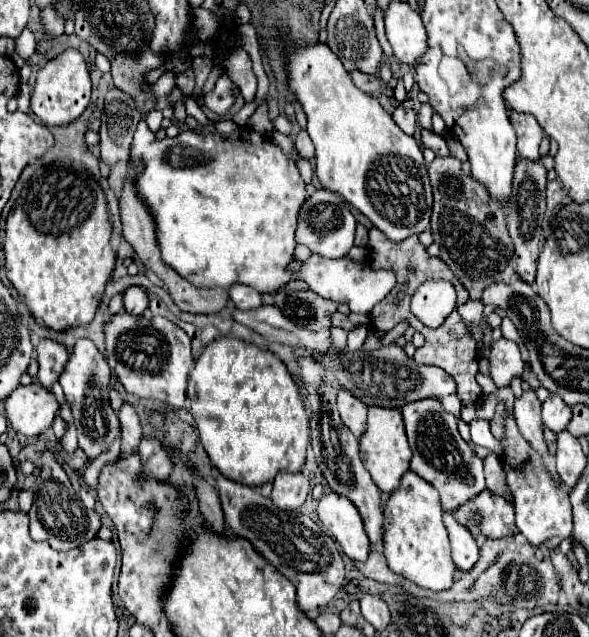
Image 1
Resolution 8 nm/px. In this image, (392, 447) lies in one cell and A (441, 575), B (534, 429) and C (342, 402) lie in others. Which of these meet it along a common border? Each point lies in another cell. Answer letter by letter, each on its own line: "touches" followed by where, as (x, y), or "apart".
A: touches (399, 482)
B: apart
C: touches (365, 424)

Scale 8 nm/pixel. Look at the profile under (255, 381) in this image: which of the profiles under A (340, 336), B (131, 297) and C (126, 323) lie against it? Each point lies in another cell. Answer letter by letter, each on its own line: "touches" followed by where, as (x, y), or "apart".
A: apart
B: apart
C: touches (188, 377)

